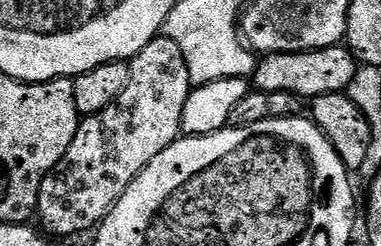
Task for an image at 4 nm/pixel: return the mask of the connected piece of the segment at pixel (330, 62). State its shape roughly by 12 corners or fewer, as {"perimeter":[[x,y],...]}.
{"perimeter":[[344,44],[257,61],[254,86],[311,100],[345,93],[358,61]]}

